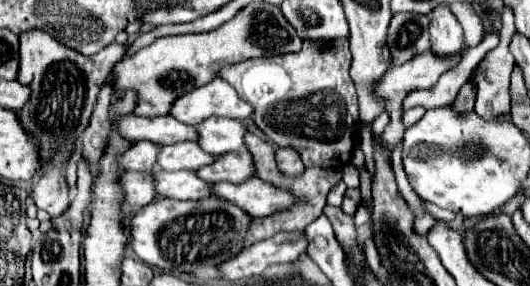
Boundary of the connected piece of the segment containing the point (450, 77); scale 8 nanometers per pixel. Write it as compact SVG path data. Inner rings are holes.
M498 32L486 34L482 44L476 46L476 48L468 48L462 54L462 60L456 64L456 68L444 72L436 86L428 88L428 90L416 90L416 92L408 94L408 98L404 100L404 110L414 108L414 106L422 106L422 108L428 110L428 108L440 108L440 106L450 104L456 98L460 86L468 82L468 78L470 78L472 70L478 66L478 62L486 56L488 50L496 48L498 44L500 44Z

